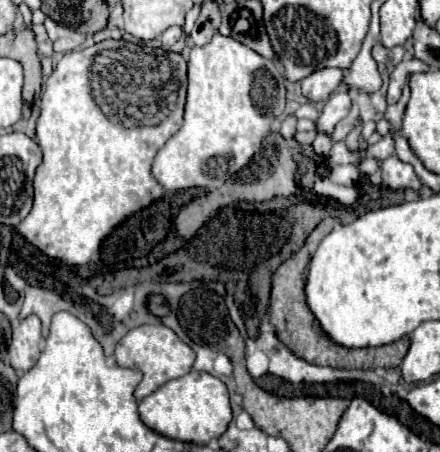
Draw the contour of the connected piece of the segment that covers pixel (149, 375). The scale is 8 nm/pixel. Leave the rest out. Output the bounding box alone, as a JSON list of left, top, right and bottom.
[114,324,196,400]

